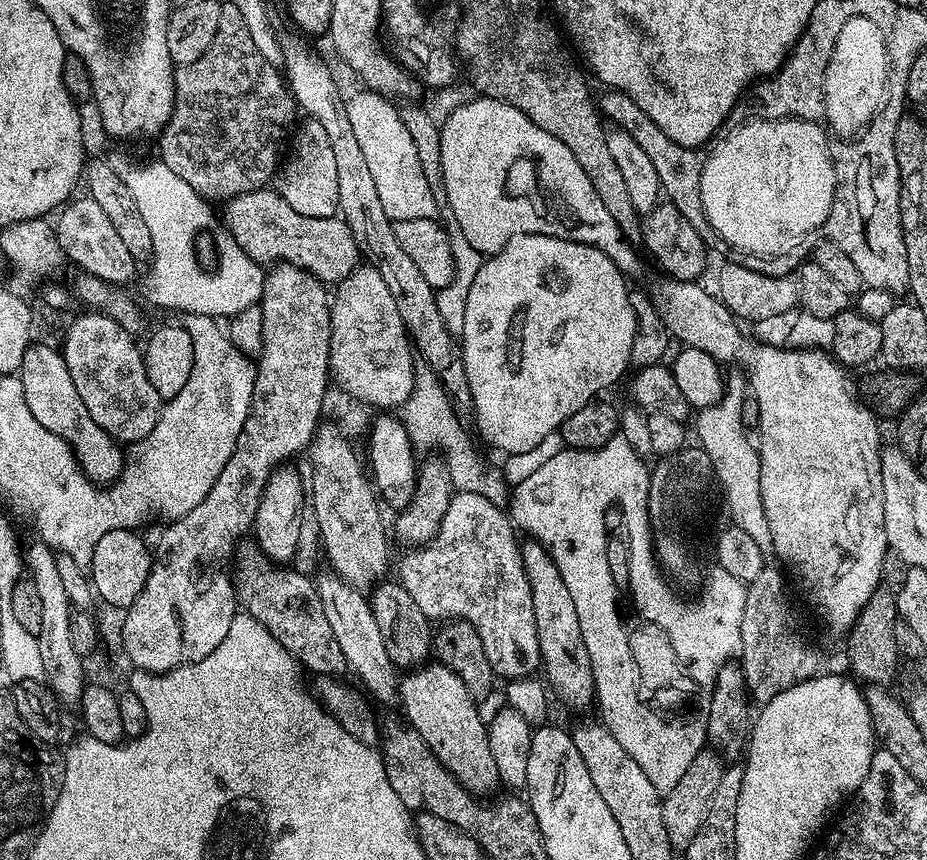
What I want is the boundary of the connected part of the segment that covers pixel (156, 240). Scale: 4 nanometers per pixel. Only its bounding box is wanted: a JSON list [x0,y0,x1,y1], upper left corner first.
[107,152,265,318]

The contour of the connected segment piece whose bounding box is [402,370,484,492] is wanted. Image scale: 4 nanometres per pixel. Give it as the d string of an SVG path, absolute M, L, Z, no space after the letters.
M431 370L421 371L416 378L416 388L402 406L402 419L408 436L417 449L437 448L440 451L437 453L447 459L452 487L456 492L474 492L484 480L480 456L456 415L458 415L457 409L447 390L436 379L436 373Z

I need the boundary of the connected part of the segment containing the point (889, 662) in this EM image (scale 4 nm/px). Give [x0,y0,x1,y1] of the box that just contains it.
[848,584,900,685]

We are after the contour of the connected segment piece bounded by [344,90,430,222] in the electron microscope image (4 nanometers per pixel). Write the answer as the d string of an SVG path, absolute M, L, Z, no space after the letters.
M359 91L347 97L344 109L362 155L366 157L366 166L374 177L382 207L393 222L426 218L430 215L430 189L426 174L422 174L422 162L418 162L414 138L410 138L410 130L406 130L406 122L400 117L400 108L392 105L395 103L389 97L379 96L377 92Z

